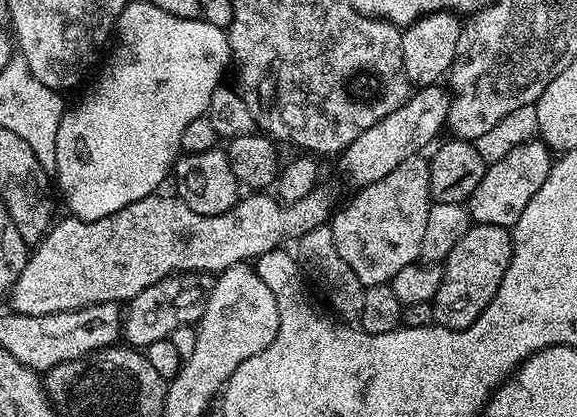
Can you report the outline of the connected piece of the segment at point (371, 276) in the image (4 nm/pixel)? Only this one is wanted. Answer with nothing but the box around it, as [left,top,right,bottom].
[330,159,432,290]

